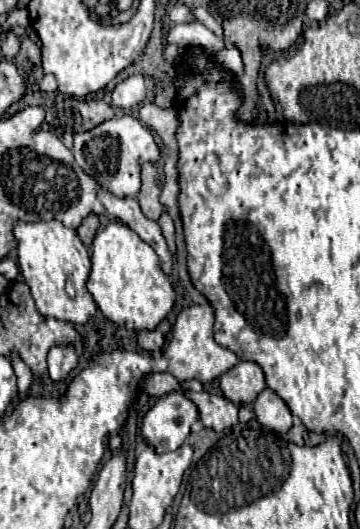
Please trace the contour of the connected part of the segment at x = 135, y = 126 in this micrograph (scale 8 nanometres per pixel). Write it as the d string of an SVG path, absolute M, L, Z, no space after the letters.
M128 114L112 118L110 122L102 122L84 134L74 134L72 152L78 166L90 178L98 180L98 184L102 184L110 194L122 198L136 196L140 192L140 166L144 162L154 162L160 156L148 126Z

